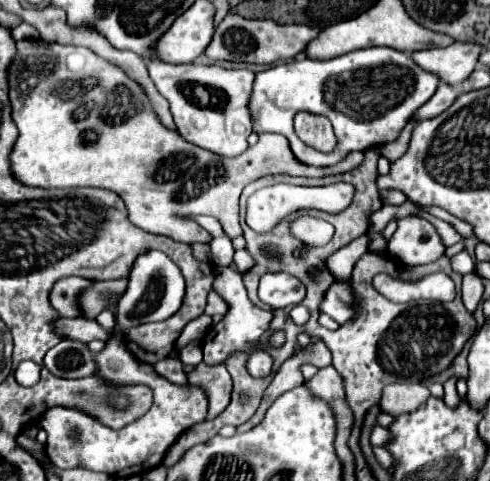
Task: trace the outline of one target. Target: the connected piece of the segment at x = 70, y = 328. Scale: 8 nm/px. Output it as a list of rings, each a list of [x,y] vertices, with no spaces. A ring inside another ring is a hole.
[[[61,318],[61,320],[57,320],[57,330],[65,338],[75,338],[81,342],[107,340],[111,334],[109,330],[101,328],[97,324],[97,320],[89,320],[89,318]]]

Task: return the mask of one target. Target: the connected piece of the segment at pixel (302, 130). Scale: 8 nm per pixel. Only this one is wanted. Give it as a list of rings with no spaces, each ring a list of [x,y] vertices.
[[[299,112],[295,116],[295,132],[307,146],[317,148],[319,152],[333,152],[333,148],[337,146],[333,126],[323,116],[311,116],[307,112]]]

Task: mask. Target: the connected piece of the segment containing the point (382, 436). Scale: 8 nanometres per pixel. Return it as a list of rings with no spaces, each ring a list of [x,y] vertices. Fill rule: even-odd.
[[[383,426],[373,428],[373,434],[371,434],[371,444],[373,446],[385,446],[389,440],[391,440],[389,428],[383,428]]]

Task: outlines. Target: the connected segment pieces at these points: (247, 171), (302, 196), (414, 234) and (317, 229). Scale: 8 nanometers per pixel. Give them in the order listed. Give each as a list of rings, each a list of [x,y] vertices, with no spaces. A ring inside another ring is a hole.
[[[43,40],[17,42],[17,56],[9,68],[9,100],[13,106],[13,120],[21,130],[11,152],[13,174],[19,182],[39,188],[97,186],[113,190],[125,200],[133,224],[151,234],[169,236],[175,242],[209,244],[209,232],[205,232],[195,220],[199,214],[217,216],[223,232],[231,240],[237,238],[241,232],[239,194],[253,180],[269,174],[321,178],[349,172],[363,162],[363,152],[351,152],[345,160],[329,168],[307,166],[293,156],[289,142],[281,134],[261,134],[255,146],[235,158],[217,156],[205,148],[197,148],[195,144],[185,142],[177,130],[169,130],[157,120],[151,100],[147,100],[145,90],[131,76],[125,76],[121,68],[101,60],[95,52],[83,46],[49,44]]]
[[[337,182],[331,186],[317,186],[317,188],[307,188],[307,186],[293,186],[293,184],[275,184],[269,188],[257,190],[249,198],[247,206],[247,224],[249,228],[257,230],[259,234],[273,230],[283,218],[297,210],[321,210],[327,214],[339,214],[345,210],[353,200],[353,186],[345,182]]]
[[[409,216],[397,220],[389,254],[401,264],[427,264],[441,258],[445,246],[431,222],[419,216]]]
[[[309,215],[300,216],[291,222],[290,232],[311,246],[325,246],[333,238],[333,226],[329,222]]]

